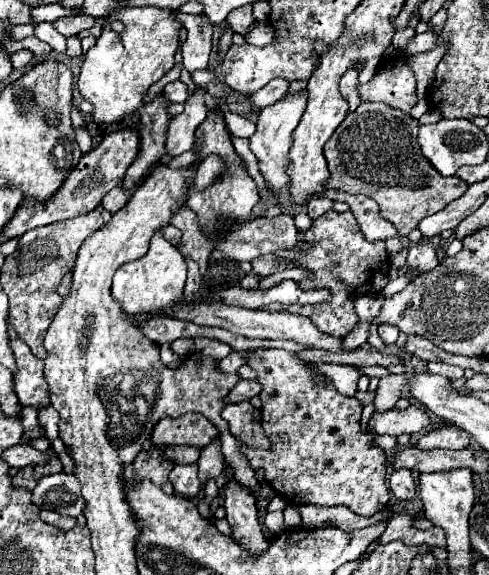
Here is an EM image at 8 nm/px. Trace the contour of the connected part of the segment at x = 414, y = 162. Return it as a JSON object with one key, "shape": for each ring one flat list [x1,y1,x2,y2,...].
{"shape":[[362,102,344,118,324,146,330,168,326,186,372,198,380,206,380,216,396,226,398,236,406,236,424,216,436,214,468,190,462,178,444,178,428,162,418,144,418,126,416,118,398,108,382,102]]}

